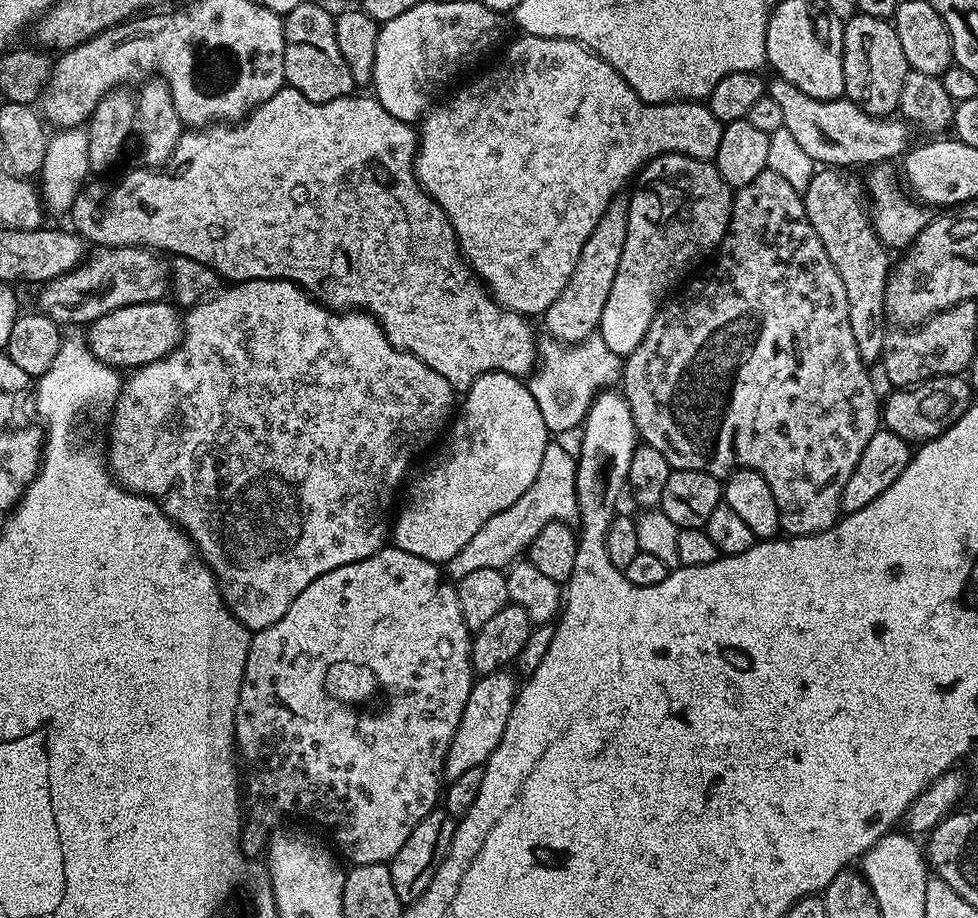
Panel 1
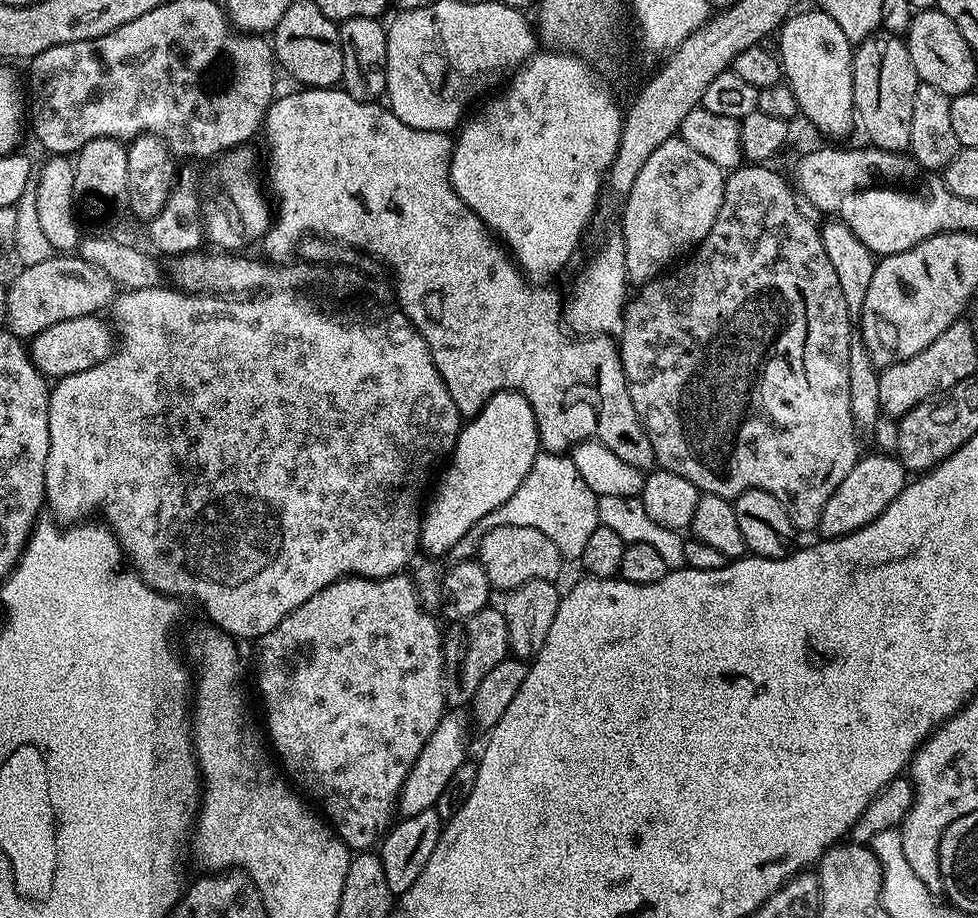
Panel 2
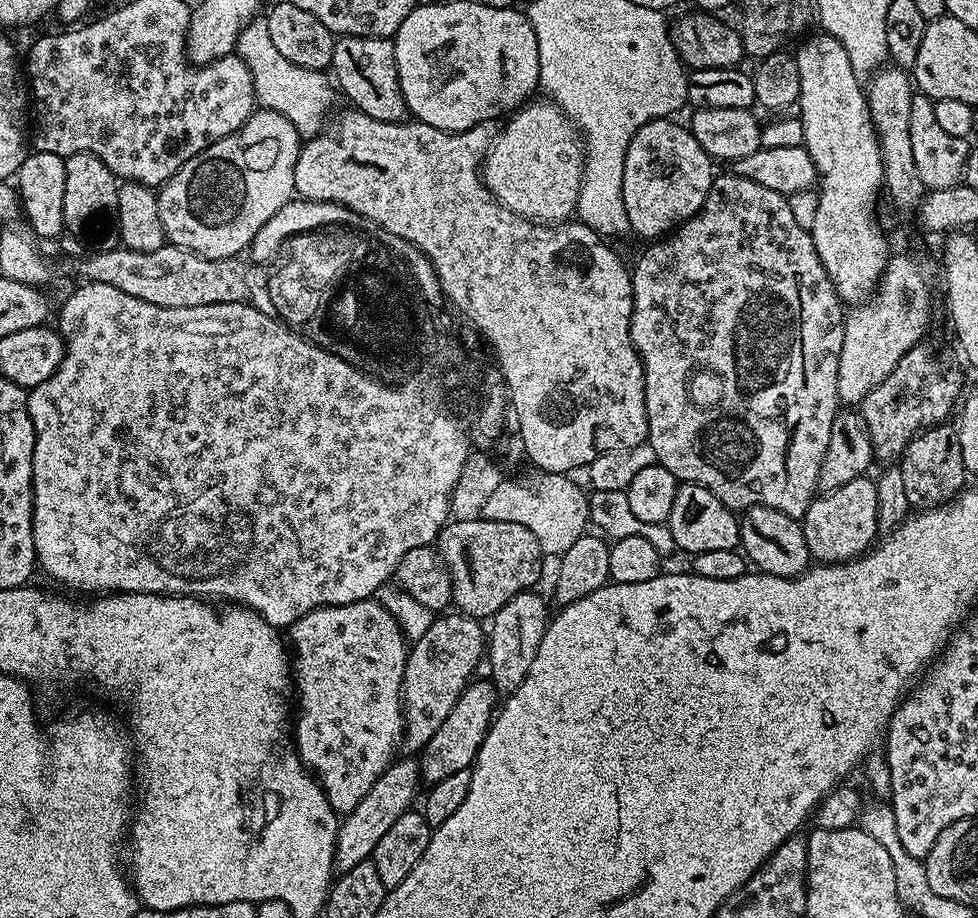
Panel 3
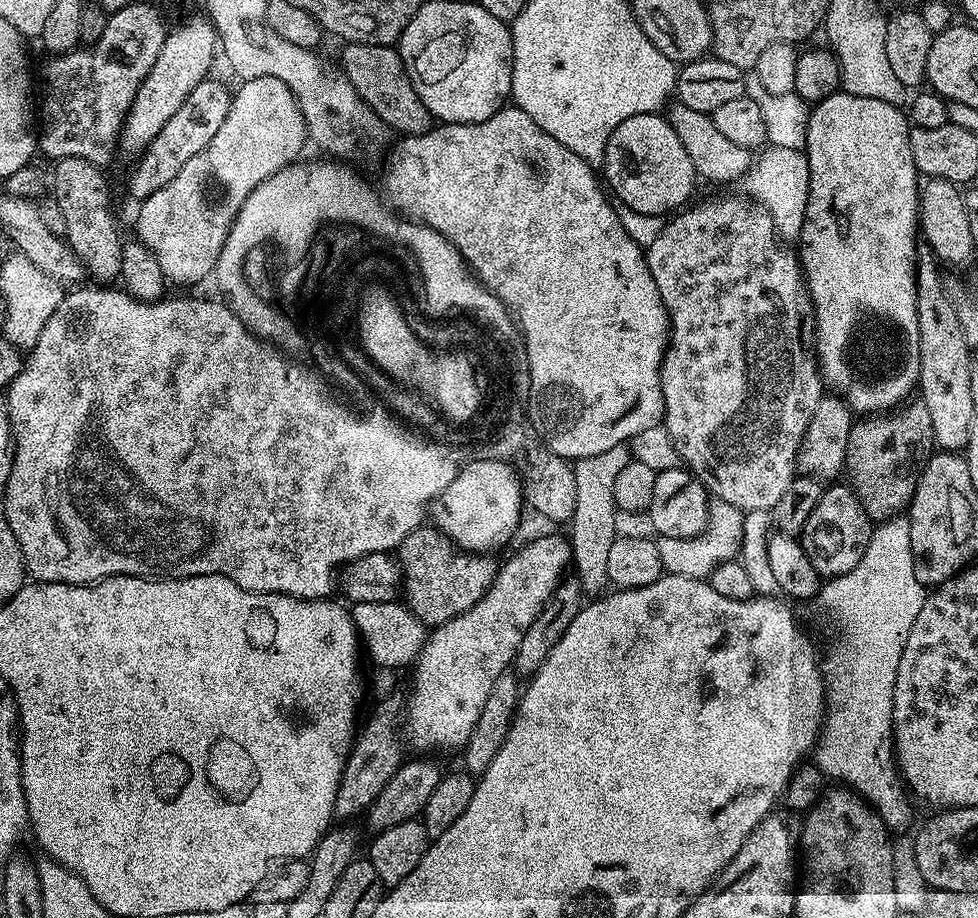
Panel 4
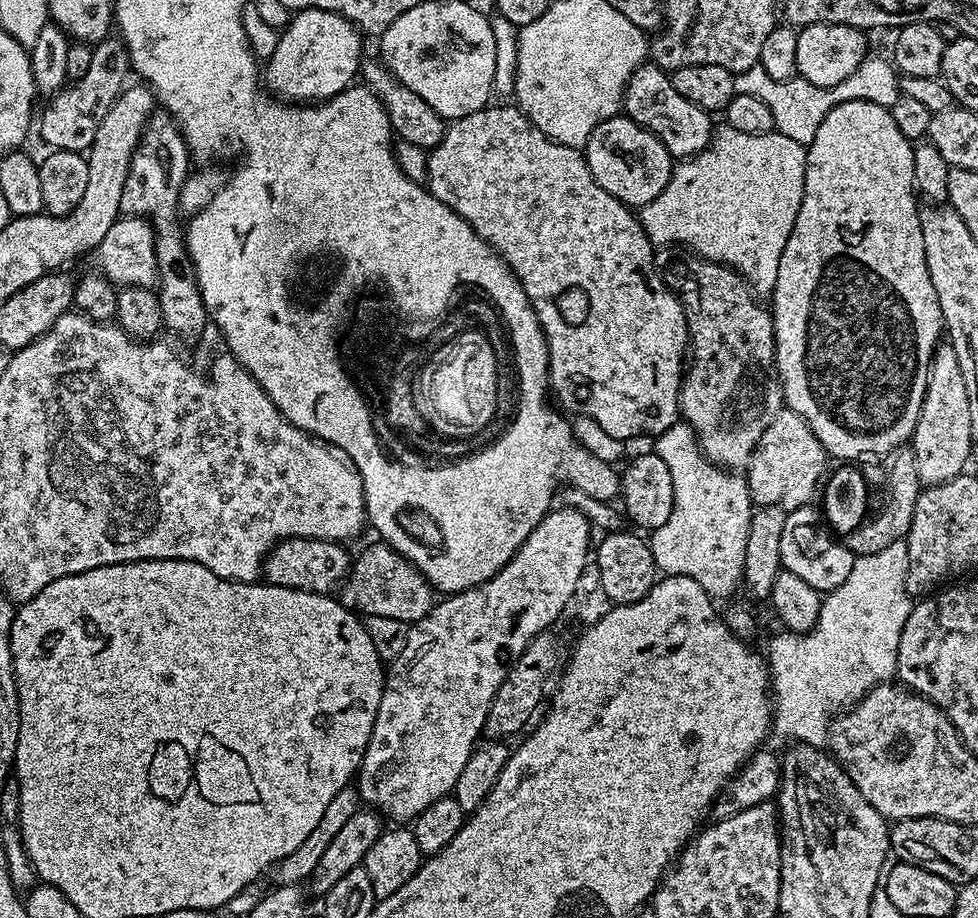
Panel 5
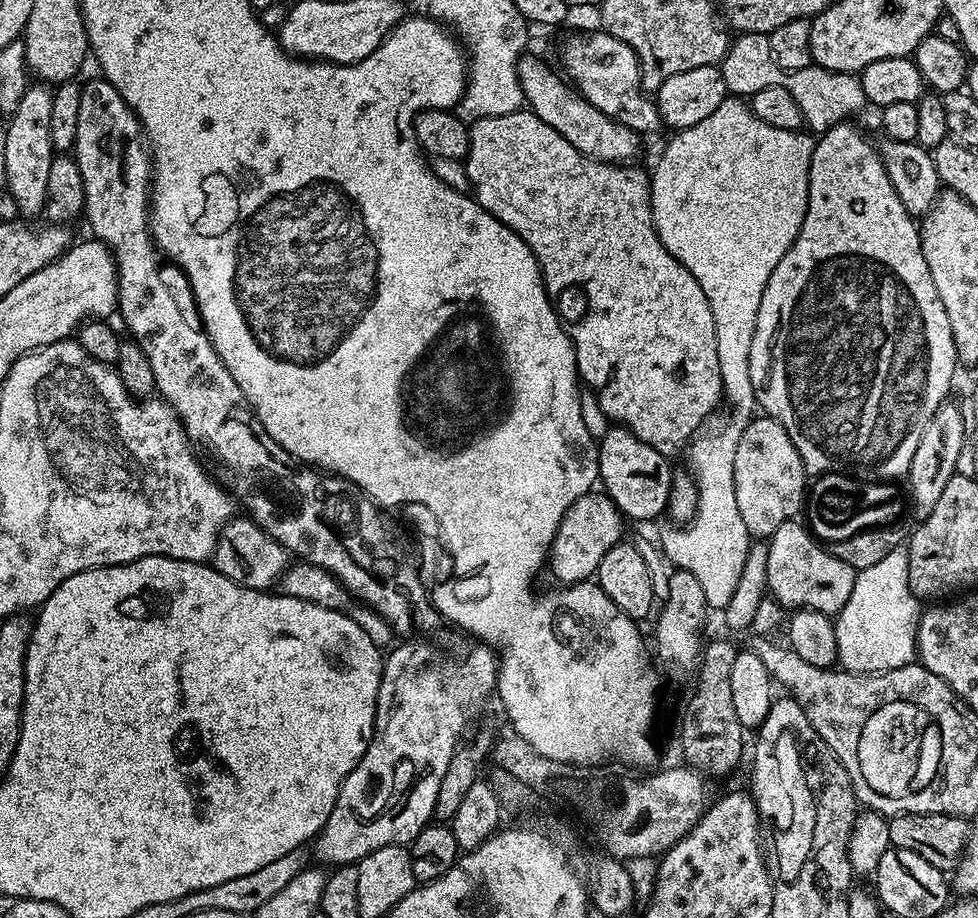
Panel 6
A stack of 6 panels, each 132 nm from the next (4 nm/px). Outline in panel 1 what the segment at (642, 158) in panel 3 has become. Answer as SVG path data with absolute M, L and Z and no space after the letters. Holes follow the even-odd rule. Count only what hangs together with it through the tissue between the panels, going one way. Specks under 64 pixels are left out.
M668 152L649 160L640 169L635 184L628 196L626 246L622 246L618 274L614 274L614 286L610 286L610 298L606 298L598 329L598 335L609 350L623 358L638 348L638 342L642 342L646 330L650 330L650 322L656 316L656 311L665 303L669 293L689 275L687 272L703 256L711 257L724 241L728 235L734 195L733 189L718 174L715 163L695 160L677 152Z

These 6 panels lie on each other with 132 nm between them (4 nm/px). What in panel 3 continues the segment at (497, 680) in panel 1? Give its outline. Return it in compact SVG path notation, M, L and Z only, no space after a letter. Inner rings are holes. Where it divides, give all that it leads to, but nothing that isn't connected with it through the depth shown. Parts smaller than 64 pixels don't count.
M415 759L399 760L388 765L378 782L374 782L374 786L366 790L366 798L362 798L362 802L358 802L358 806L354 806L354 810L347 812L340 820L340 828L336 832L334 865L337 873L354 870L358 862L369 859L374 846L378 846L380 839L386 835L386 830L390 830L390 826L394 826L394 822L398 822L398 818L402 818L402 814L413 807L412 799L416 796L416 787L421 787L422 784L420 765Z

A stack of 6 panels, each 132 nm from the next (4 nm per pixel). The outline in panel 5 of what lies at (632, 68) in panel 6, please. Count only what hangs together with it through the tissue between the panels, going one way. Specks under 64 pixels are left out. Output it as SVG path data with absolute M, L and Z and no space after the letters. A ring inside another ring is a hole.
M651 62L641 64L628 79L622 112L635 124L658 137L662 146L666 146L666 150L677 161L698 155L707 148L714 135L713 117L710 113L704 108L699 108L694 102L682 98L682 94L674 90L671 75Z

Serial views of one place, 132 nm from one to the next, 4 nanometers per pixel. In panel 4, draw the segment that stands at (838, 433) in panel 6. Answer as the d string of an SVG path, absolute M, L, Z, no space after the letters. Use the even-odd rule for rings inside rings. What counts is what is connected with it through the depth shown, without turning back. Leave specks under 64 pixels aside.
M837 90L832 95L826 97L811 109L808 118L808 147L806 149L808 158L808 169L810 170L810 186L808 187L808 201L806 202L806 214L802 222L802 230L800 231L800 239L798 241L798 259L801 269L804 273L804 282L811 307L816 308L816 348L814 344L814 360L818 365L821 381L825 385L828 384L833 388L835 395L848 405L849 409L856 414L887 414L903 405L909 399L908 396L913 395L914 389L917 387L920 378L920 351L918 350L918 324L916 314L916 266L918 263L918 255L916 256L916 240L918 244L918 213L920 211L920 193L918 191L918 173L916 163L912 157L912 142L910 139L910 121L903 111L895 104L887 104L881 100L871 100L870 98L862 98L861 96L851 96L849 92Z

